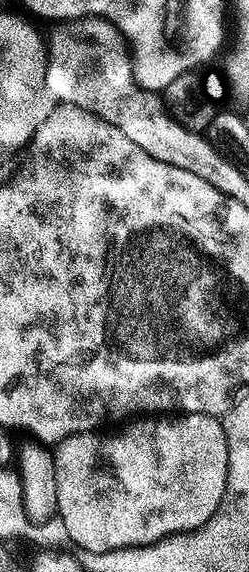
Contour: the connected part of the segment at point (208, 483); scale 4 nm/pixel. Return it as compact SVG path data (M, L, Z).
M185 413L175 414L173 417L138 417L133 421L127 422L125 426L115 435L102 435L106 433L95 433L93 431L85 431L79 435L74 435L70 439L65 439L62 443L57 444L53 448L52 458L55 463L55 479L56 479L56 501L58 502L57 516L64 521L64 528L67 530L67 537L71 544L75 543L78 547L83 547L91 556L96 553L104 553L105 551L115 551L116 549L128 549L129 547L151 547L153 543L159 543L161 539L167 539L169 535L183 535L186 531L195 531L200 525L204 525L216 513L216 509L220 509L220 501L226 492L228 485L228 453L230 446L228 445L228 437L226 436L226 429L223 420L216 415L201 415L200 413L192 413L191 415Z

